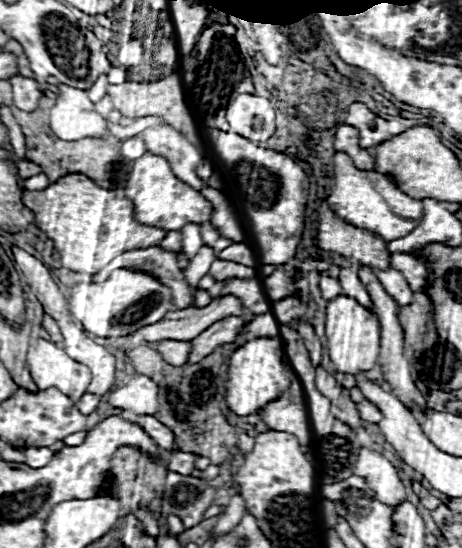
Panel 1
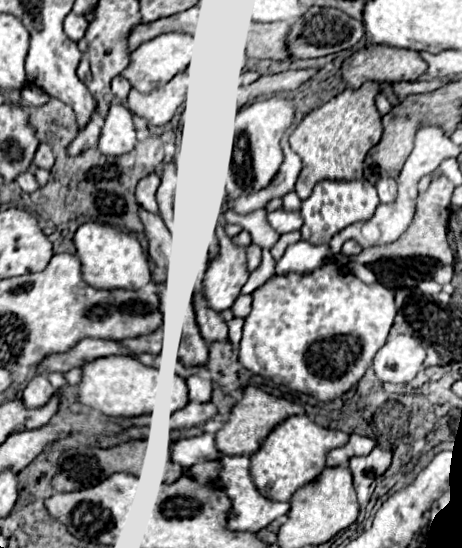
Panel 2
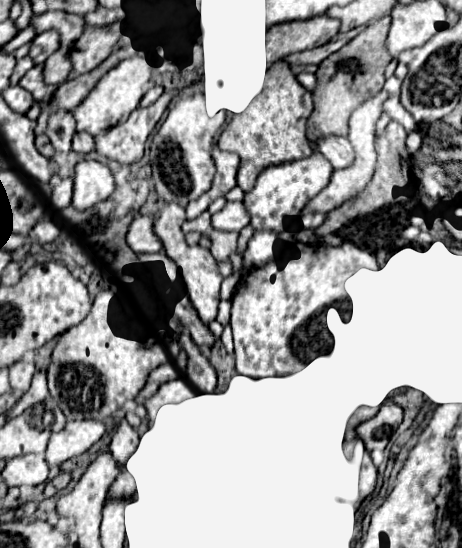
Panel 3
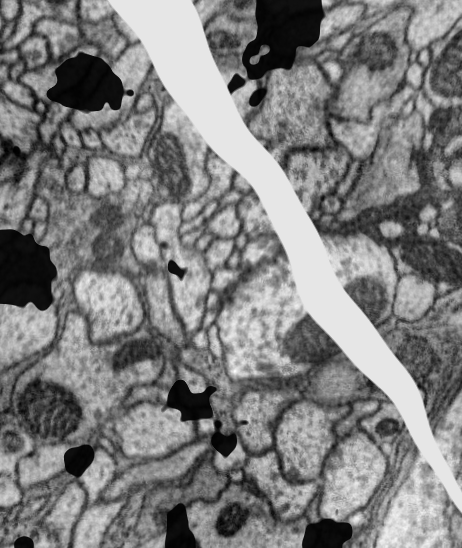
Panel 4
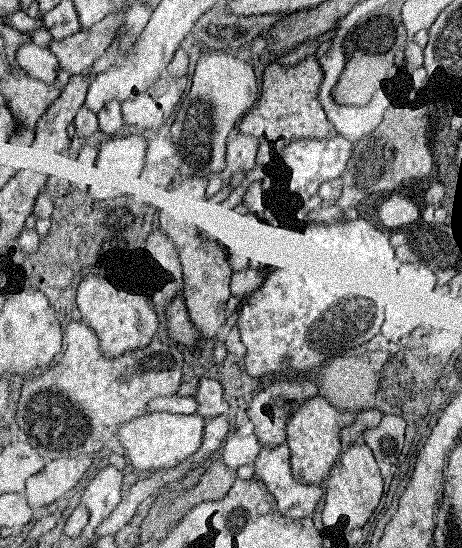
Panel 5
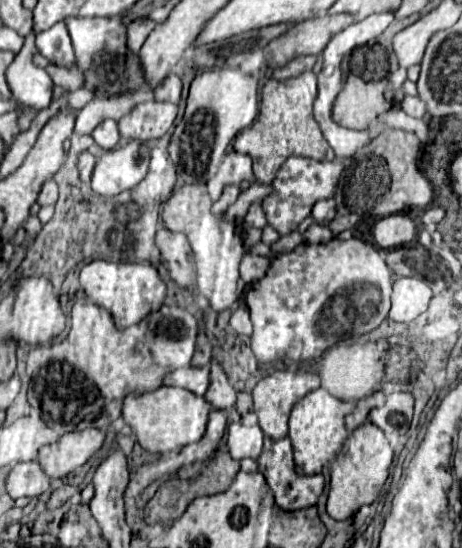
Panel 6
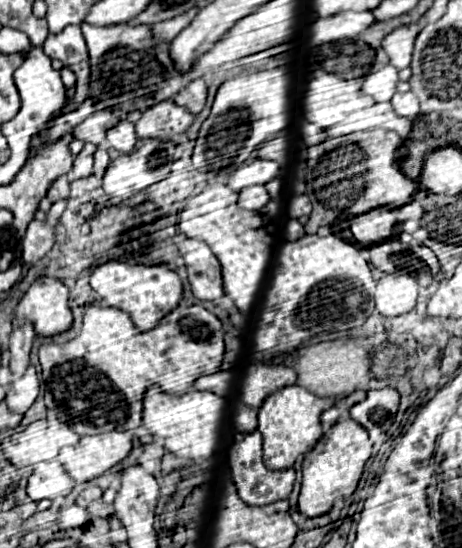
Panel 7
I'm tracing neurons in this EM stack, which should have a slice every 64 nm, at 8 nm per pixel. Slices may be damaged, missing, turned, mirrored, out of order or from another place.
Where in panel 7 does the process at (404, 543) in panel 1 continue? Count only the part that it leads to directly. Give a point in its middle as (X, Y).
(49, 482)

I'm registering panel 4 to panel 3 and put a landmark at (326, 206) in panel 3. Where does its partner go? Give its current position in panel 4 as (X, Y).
(343, 194)

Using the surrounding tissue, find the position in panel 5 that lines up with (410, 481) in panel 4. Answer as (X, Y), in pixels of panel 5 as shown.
(403, 511)

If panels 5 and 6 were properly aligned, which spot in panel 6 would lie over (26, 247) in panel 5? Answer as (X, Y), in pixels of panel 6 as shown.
(29, 239)

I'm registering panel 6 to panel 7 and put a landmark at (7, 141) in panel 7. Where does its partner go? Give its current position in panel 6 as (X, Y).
(0, 140)

